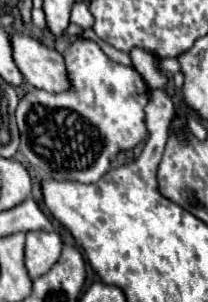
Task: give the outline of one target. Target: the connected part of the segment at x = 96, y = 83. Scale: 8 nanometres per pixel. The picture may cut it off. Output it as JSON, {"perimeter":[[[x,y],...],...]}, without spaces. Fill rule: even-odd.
{"perimeter":[[[88,39],[74,41],[64,51],[64,59],[72,81],[72,89],[64,93],[48,93],[42,89],[32,89],[20,99],[16,107],[16,121],[20,129],[20,151],[28,159],[28,163],[40,171],[42,179],[96,183],[102,175],[106,175],[118,151],[132,149],[148,135],[144,125],[144,105],[148,103],[150,89],[136,69],[110,61],[94,41]]]}

